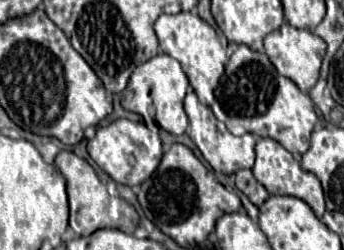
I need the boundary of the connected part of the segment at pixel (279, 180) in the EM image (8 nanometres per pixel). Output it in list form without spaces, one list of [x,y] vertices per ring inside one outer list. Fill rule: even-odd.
[[[259,138],[257,146],[255,146],[255,166],[253,166],[253,176],[267,188],[269,194],[287,194],[287,196],[297,196],[303,202],[307,202],[315,216],[321,218],[325,212],[325,198],[323,198],[323,190],[321,190],[321,182],[317,180],[315,174],[301,170],[299,162],[293,158],[291,152],[287,152],[279,142],[275,142],[273,138]]]

